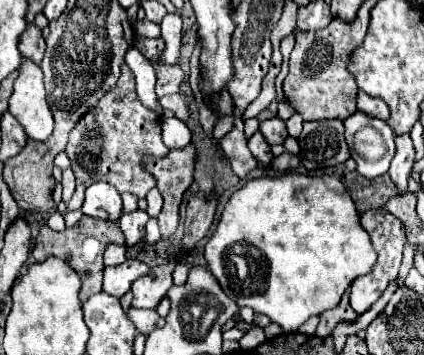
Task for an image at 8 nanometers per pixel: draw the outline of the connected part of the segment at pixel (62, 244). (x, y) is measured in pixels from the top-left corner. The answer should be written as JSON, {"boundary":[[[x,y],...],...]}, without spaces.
{"boundary":[[[83,216],[81,222],[77,222],[71,228],[65,228],[63,232],[55,232],[49,226],[43,226],[39,230],[39,236],[35,240],[35,248],[33,248],[33,260],[35,262],[43,262],[49,254],[57,256],[61,260],[65,260],[81,278],[83,286],[79,292],[81,302],[85,302],[89,296],[101,292],[101,280],[103,280],[103,252],[105,246],[109,246],[109,242],[117,242],[117,244],[125,244],[125,238],[119,230],[117,224],[113,222],[101,222],[97,218],[89,218]]]}

